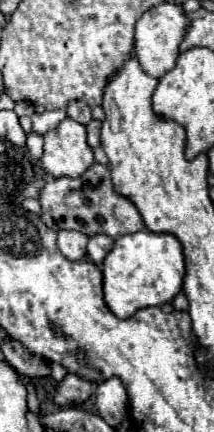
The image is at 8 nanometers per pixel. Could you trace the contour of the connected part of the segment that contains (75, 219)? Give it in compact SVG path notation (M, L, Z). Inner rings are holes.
M93 163L77 179L59 177L59 179L49 181L39 193L39 203L41 203L43 223L55 231L73 229L73 231L85 233L87 237L103 233L103 235L117 239L121 235L137 233L137 231L145 229L145 223L143 223L137 207L127 197L115 195L113 185L111 185L109 167L101 165L101 163Z

